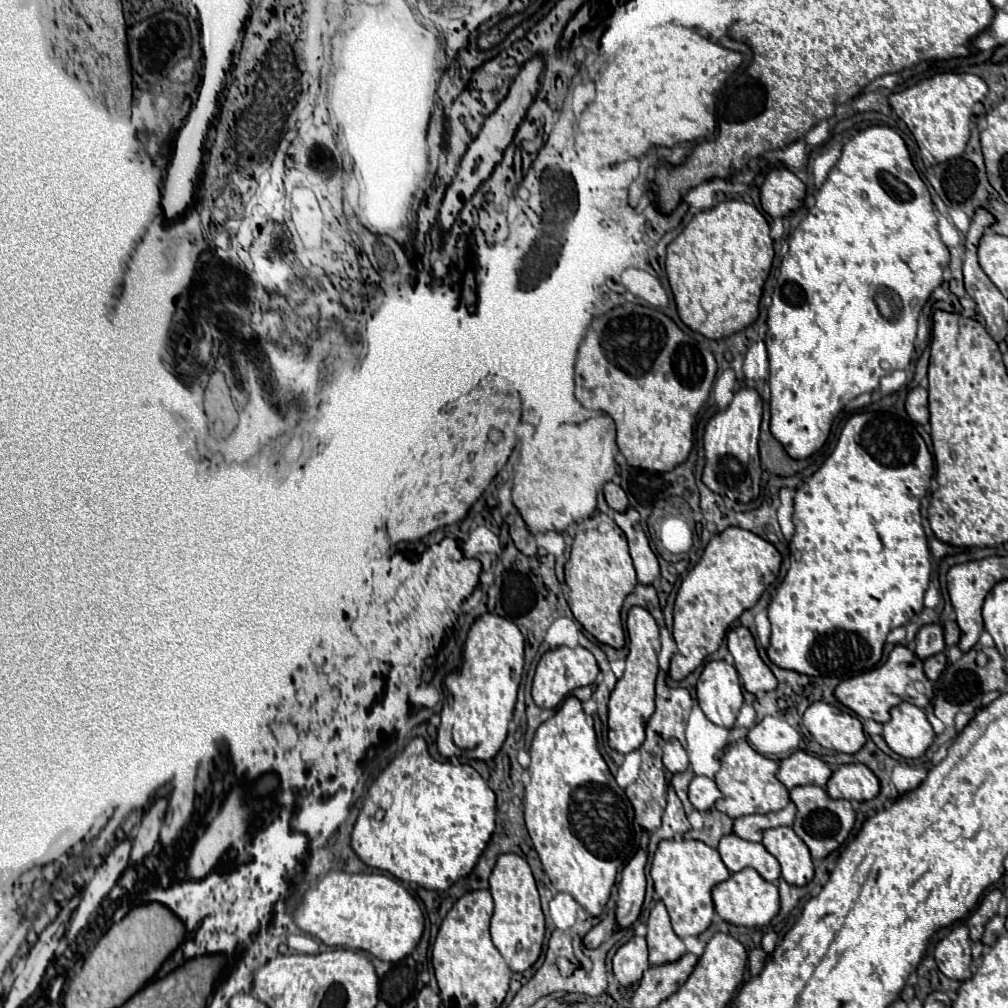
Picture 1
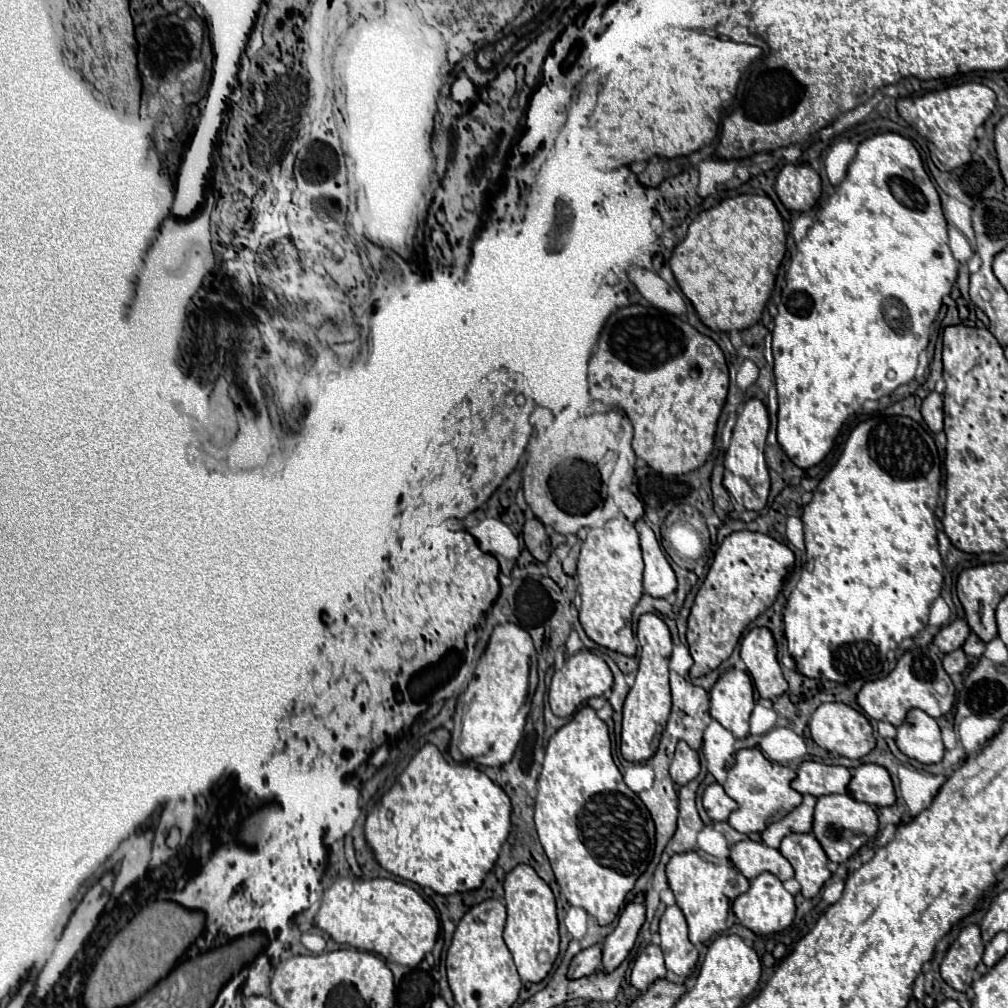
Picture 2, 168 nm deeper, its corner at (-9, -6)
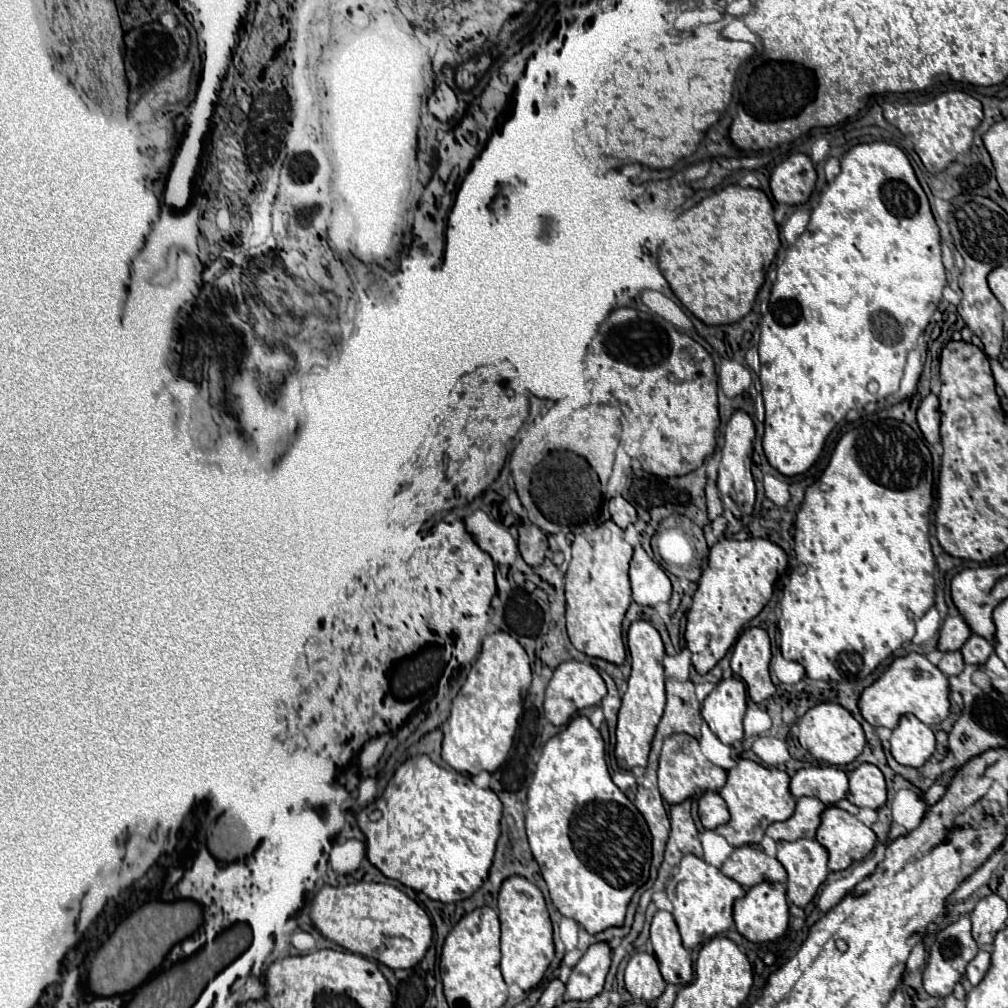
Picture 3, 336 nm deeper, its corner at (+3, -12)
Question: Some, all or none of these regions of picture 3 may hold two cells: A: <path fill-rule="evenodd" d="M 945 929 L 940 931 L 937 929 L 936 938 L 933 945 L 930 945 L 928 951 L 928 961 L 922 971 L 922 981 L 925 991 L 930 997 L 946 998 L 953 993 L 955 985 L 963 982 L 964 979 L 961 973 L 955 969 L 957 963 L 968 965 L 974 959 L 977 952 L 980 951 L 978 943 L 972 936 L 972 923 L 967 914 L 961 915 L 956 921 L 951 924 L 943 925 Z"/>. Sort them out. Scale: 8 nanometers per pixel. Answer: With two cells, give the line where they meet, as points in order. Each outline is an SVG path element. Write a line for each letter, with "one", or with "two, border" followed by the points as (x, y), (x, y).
A: one

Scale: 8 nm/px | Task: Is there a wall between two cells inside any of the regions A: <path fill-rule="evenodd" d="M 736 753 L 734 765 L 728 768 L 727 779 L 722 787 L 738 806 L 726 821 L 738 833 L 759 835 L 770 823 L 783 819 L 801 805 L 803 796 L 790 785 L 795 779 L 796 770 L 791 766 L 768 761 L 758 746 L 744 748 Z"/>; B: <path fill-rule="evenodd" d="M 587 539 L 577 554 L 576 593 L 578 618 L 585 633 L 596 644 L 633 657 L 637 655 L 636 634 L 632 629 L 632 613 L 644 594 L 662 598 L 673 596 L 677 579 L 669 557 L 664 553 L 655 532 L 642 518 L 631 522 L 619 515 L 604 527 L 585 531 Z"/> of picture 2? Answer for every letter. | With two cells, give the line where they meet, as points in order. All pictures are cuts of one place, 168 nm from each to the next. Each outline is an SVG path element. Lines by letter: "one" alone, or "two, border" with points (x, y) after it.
A: one
B: two, border (634, 522), (633, 525), (638, 535), (643, 561), (642, 586), (644, 593)

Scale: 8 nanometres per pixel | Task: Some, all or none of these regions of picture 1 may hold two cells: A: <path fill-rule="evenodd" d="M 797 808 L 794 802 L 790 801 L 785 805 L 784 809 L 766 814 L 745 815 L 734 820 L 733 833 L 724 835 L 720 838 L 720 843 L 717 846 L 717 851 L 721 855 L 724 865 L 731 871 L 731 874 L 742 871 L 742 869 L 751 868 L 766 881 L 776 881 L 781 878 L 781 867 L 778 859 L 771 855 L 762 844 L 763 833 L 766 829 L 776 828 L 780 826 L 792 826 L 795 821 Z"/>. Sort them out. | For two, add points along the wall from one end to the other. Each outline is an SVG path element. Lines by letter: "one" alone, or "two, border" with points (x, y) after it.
A: two, border (733, 833), (746, 840), (760, 842)

